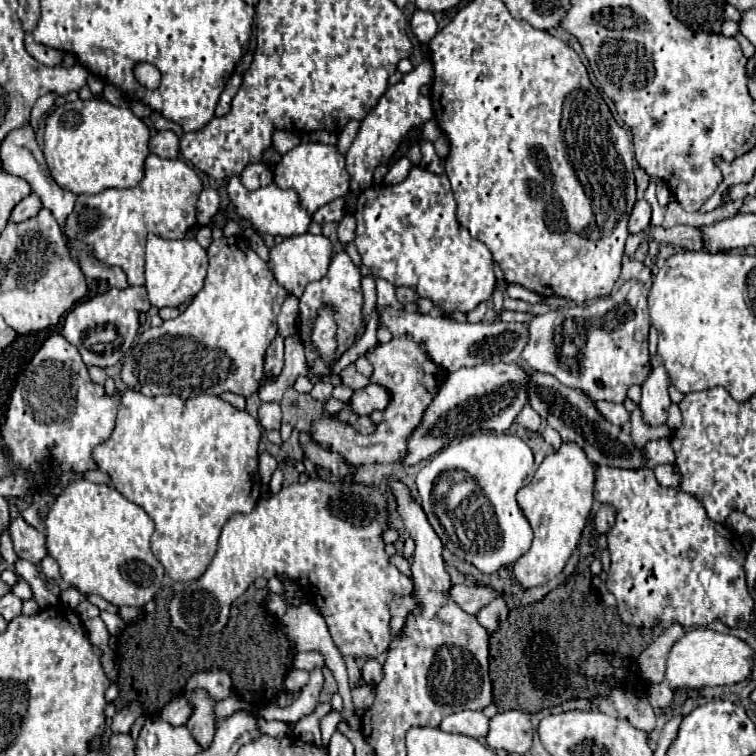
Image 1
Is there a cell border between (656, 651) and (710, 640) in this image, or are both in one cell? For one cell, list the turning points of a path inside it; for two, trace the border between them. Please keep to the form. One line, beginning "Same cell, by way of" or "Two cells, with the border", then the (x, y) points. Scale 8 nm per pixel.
Two cells, with the border (665, 681), (665, 670), (667, 665), (668, 653), (671, 651), (671, 648), (673, 648), (673, 646), (675, 645), (675, 642), (678, 642), (687, 630)

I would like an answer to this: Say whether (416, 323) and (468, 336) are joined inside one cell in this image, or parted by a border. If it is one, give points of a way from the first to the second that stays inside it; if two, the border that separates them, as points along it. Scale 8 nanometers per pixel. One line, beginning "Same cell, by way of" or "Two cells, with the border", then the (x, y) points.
Same cell, by way of (443, 323)

